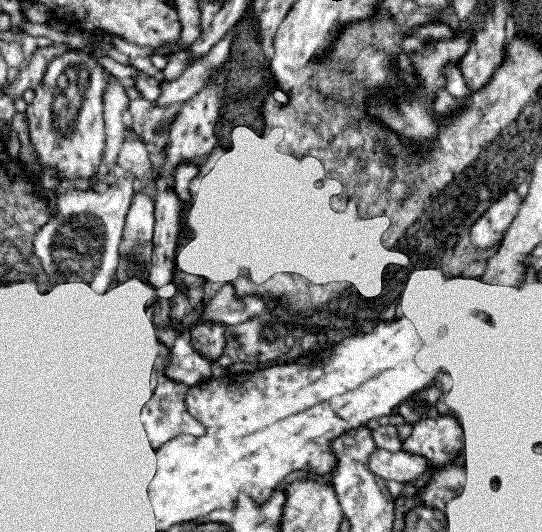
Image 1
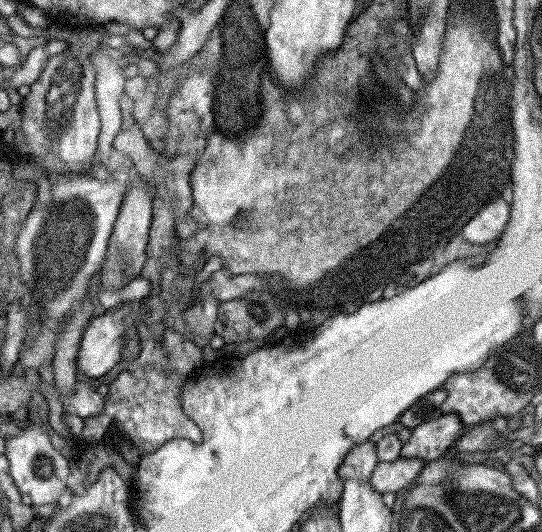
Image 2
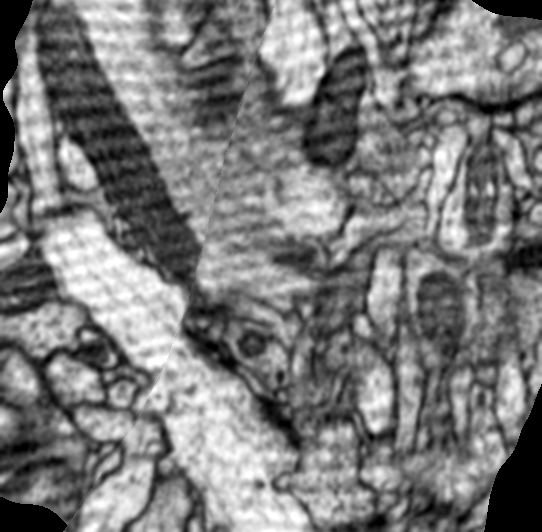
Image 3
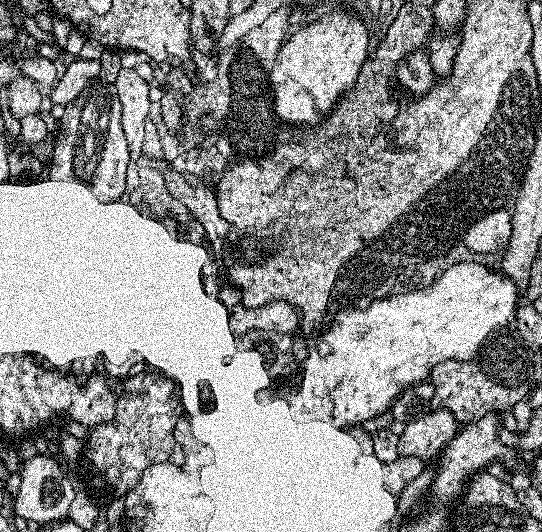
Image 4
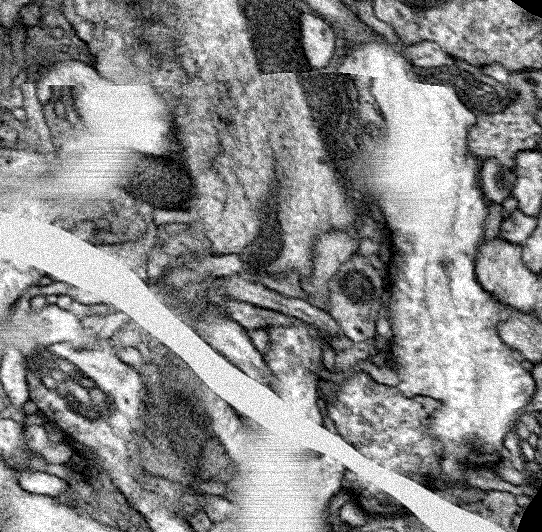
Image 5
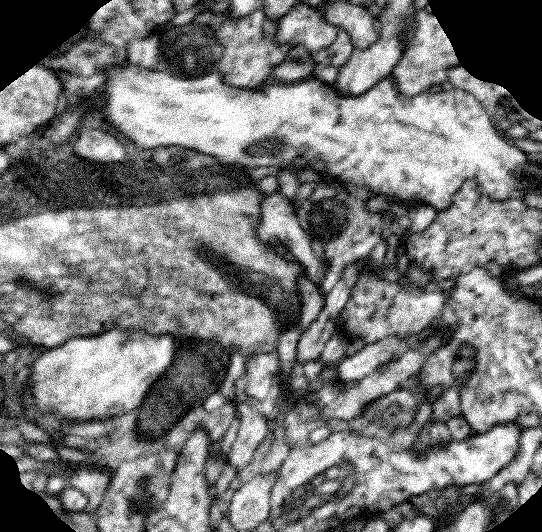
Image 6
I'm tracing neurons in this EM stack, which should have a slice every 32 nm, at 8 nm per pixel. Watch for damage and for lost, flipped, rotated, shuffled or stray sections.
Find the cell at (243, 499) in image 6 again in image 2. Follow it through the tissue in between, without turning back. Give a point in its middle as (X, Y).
(110, 81)

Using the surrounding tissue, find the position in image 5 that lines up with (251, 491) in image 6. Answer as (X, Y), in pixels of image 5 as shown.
(60, 320)

